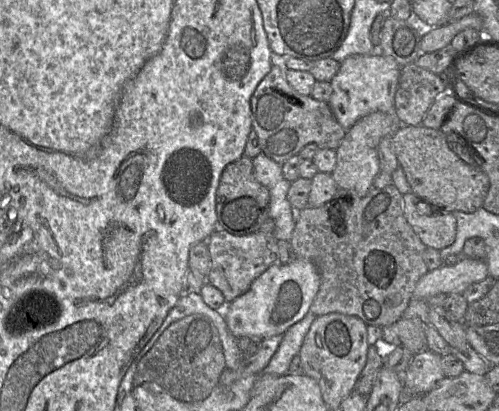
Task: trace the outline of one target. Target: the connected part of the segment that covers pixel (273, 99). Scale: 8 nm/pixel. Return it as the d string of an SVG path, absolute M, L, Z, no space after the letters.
M272 66L251 96L252 130L257 134L261 152L279 164L298 155L308 144L337 149L346 135L328 102L298 93L287 81L285 69Z

